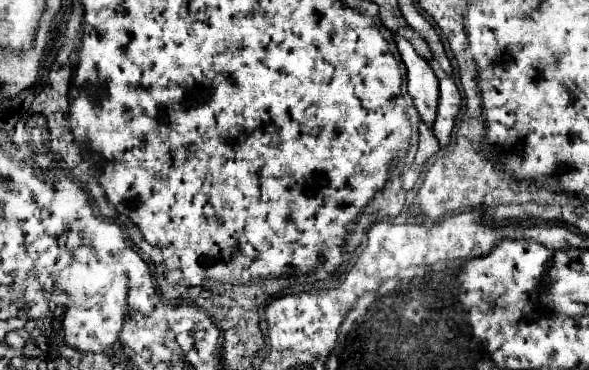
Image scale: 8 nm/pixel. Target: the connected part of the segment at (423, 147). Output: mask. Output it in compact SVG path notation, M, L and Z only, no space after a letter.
M424 122L418 124L418 132L420 132L420 142L418 142L418 152L416 152L416 158L414 158L412 168L420 172L422 166L424 166L424 162L440 148L440 144L438 144L436 136L432 134L432 130Z

